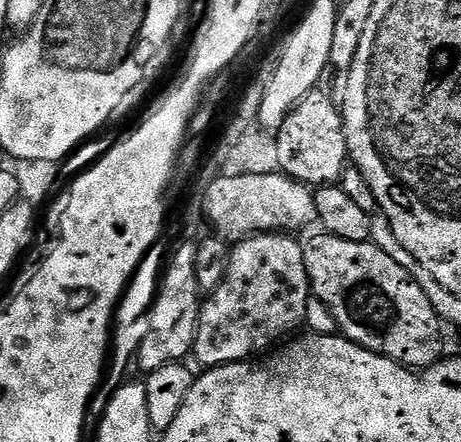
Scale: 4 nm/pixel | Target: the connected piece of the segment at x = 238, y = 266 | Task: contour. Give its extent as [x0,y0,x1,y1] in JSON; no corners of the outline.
[193,232,312,368]

